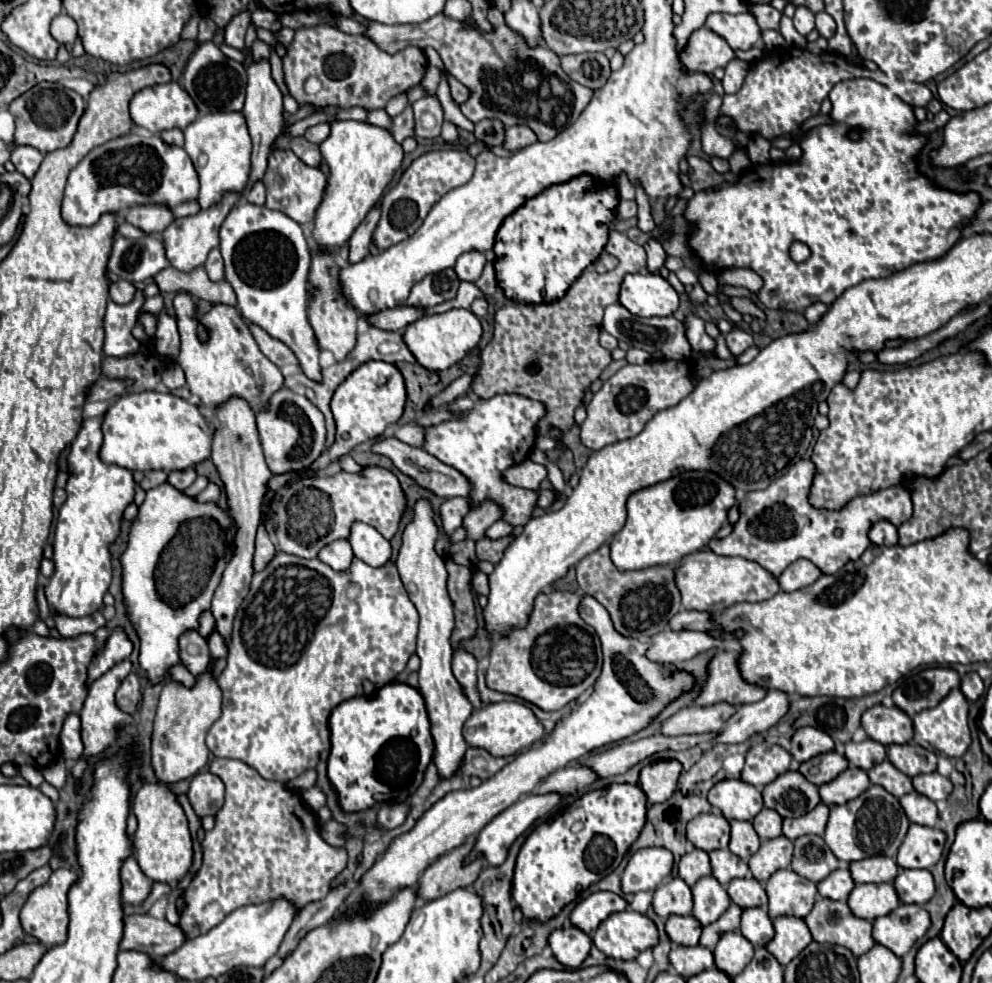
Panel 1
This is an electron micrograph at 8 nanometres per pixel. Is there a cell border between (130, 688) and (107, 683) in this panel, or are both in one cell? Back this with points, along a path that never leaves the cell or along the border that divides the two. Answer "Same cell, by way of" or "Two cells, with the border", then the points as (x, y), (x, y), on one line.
Two cells, with the border (132, 715), (126, 714), (118, 708), (115, 695), (122, 680), (133, 671)

